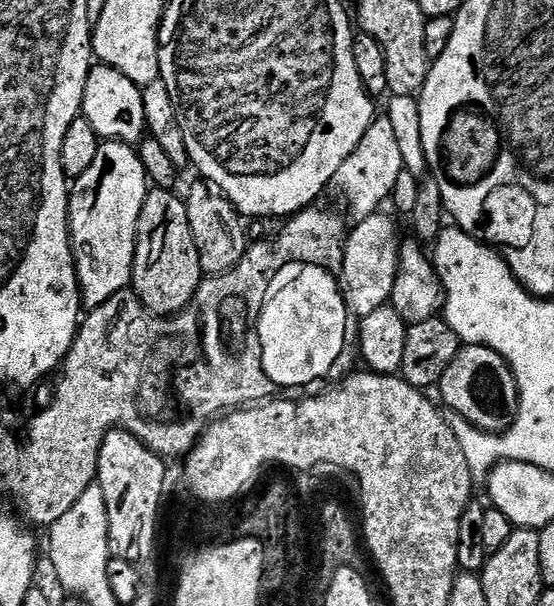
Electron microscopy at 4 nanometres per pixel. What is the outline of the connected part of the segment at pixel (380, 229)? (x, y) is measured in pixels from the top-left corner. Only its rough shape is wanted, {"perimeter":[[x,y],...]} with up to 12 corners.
{"perimeter":[[386,212],[346,235],[340,289],[355,319],[392,296],[400,235]]}

